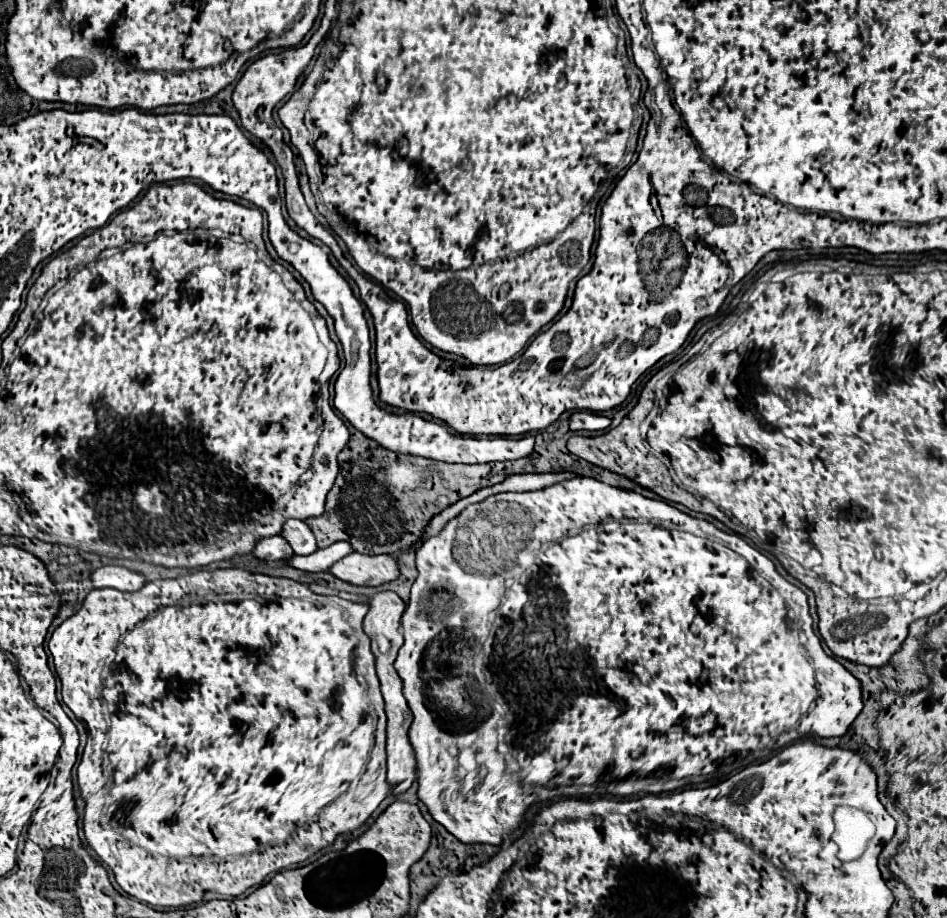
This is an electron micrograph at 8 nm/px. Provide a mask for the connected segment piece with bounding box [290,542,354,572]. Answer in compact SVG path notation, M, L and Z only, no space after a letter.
M334 542L328 548L316 550L314 554L308 556L292 556L290 564L298 570L306 570L306 572L324 572L330 570L338 560L342 560L344 556L352 554L354 550L350 548L350 544L346 542Z

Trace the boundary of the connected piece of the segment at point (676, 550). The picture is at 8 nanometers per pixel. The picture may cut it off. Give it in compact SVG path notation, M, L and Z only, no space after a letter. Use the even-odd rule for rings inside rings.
M576 476L576 478L568 480L568 482L560 482L558 486L554 484L554 486L550 486L550 488L536 490L536 492L520 492L520 494L514 494L514 492L512 492L512 494L496 494L496 496L490 496L490 498L486 498L484 502L478 502L478 504L466 508L464 512L460 512L456 518L452 518L452 520L444 526L444 530L442 530L438 536L428 538L428 540L416 550L416 566L418 566L418 578L416 578L416 582L412 584L410 602L408 602L406 612L404 612L404 616L402 616L404 644L402 644L400 652L398 652L398 658L396 658L394 668L396 668L396 672L400 674L400 678L404 680L404 696L406 696L406 700L408 700L410 710L414 712L414 722L412 722L412 726L410 726L410 730L408 730L408 736L410 736L410 744L412 744L414 756L416 756L418 798L428 806L432 818L434 818L438 824L442 824L452 836L456 836L456 838L458 838L460 842L464 842L464 844L492 844L492 846L502 846L504 840L506 840L512 832L516 832L516 830L520 828L520 824L524 822L526 812L528 812L534 804L540 804L540 802L554 802L554 800L558 800L558 798L580 798L580 796L590 796L590 794L594 794L594 796L608 796L608 798L614 798L614 796L628 798L628 796L636 796L636 794L662 794L662 792L666 790L666 788L662 788L662 784L664 784L664 782L670 782L670 780L684 780L684 778L704 778L704 780L706 780L706 778L712 778L714 774L732 776L732 774L744 770L744 768L750 766L750 764L756 764L756 762L762 762L762 760L770 758L770 754L774 754L774 752L770 752L772 746L774 746L774 744L770 744L770 740L778 740L778 736L786 736L786 744L796 742L796 740L798 740L798 726L800 726L800 722L802 722L802 738L806 738L806 736L814 736L814 738L844 736L846 730L850 728L850 724L854 722L854 718L860 714L860 710L862 710L862 706L864 706L864 704L862 704L862 682L860 682L854 674L850 674L840 662L836 662L832 656L828 656L828 654L824 652L821 640L816 636L813 630L813 619L810 615L808 596L806 596L798 586L794 586L794 584L790 584L786 578L782 578L782 576L776 572L774 564L772 564L764 554L760 554L756 548L748 546L740 536L728 534L728 532L716 528L716 526L714 526L712 522L708 522L708 520L694 518L694 516L690 516L690 514L678 510L676 506L672 506L670 502L666 502L666 500L662 500L662 498L648 498L648 496L644 496L640 490L628 490L628 488L620 488L620 486L610 486L610 484L600 482L600 480L596 480L596 478ZM502 552L512 552L512 568L514 568L514 570L518 570L518 564L526 564L524 565L522 574L514 576L506 586L504 586L504 580L508 580L508 578L514 574L514 570L506 570L506 566L502 566L502 556L500 556L500 562L498 562L498 568L500 568L500 570L498 570L498 568L496 568L496 570L490 570L490 554L502 554ZM486 616L494 616L494 618L492 618L492 626L490 626L490 638L486 638L486 664L474 664L474 662L480 662L480 660L478 660L478 654L472 658L472 678L474 678L474 684L472 684L472 686L468 684L468 688L466 688L466 662L460 662L460 660L458 660L458 658L464 658L464 650L466 650L466 646L462 646L462 638L464 638L464 640L468 638L468 630L470 630L470 628L468 628L468 620L486 620ZM486 698L490 700L490 706L494 708L494 710L492 710L494 718L496 718L496 712L500 712L500 716L504 718L504 724L506 724L508 730L512 732L512 748L514 748L516 754L518 754L518 764L520 764L518 778L522 780L522 792L500 792L500 788L506 786L506 784L504 784L502 778L492 778L492 772L490 772L490 770L494 768L494 762L488 762L488 760L496 758L498 752L490 752L490 756L486 756L486 790L474 790L474 792L476 792L476 812L474 812L474 806L472 806L474 798L468 798L468 794L466 794L466 798L464 798L464 796L460 794L460 784L454 780L454 796L456 796L456 792L458 792L460 800L454 800L454 818L452 818L450 812L448 812L448 808L446 808L446 800L450 798L450 792L452 792L452 780L450 780L450 776L454 776L454 768L458 766L458 760L456 760L456 756L458 756L458 744L454 744L454 736L470 736L470 732L478 732L478 728L494 728L494 726L486 724L486 716L474 716L474 718L478 718L478 720L466 720L466 708L468 708L470 712L486 712ZM446 708L450 708L450 712L456 714L458 718L446 718Z

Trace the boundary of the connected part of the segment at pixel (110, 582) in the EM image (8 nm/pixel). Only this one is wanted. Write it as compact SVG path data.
M102 566L90 574L90 582L94 588L114 588L120 592L134 592L142 588L144 578L122 566Z

